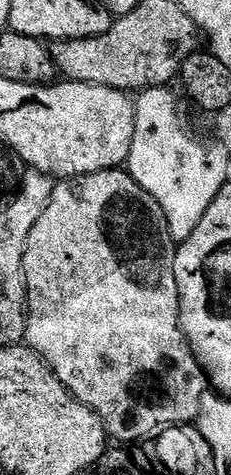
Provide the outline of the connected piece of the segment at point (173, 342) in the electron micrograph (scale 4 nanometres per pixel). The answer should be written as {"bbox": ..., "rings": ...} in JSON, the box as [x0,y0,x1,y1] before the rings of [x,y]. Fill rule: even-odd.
{"bbox":[23,168,209,442],"rings":[[[122,168],[106,169],[100,173],[86,173],[83,177],[72,177],[63,179],[58,182],[51,190],[51,198],[45,207],[45,211],[41,211],[41,219],[37,219],[37,227],[33,227],[33,231],[29,231],[29,239],[25,243],[25,255],[23,256],[23,274],[27,280],[27,336],[26,344],[39,357],[43,358],[44,363],[52,369],[57,378],[68,391],[79,400],[82,405],[88,405],[103,420],[103,426],[107,429],[108,438],[112,442],[115,441],[143,441],[154,438],[156,434],[165,429],[174,429],[180,425],[191,425],[198,422],[199,412],[201,411],[201,399],[209,391],[209,382],[203,368],[199,366],[199,360],[195,357],[195,353],[191,350],[191,344],[187,341],[185,331],[181,327],[181,315],[179,314],[179,292],[177,291],[177,275],[175,274],[175,250],[177,243],[171,238],[169,231],[169,223],[165,219],[165,211],[161,207],[161,203],[157,203],[157,199],[153,199],[153,195],[149,195],[149,191],[145,191],[139,184],[131,178],[130,173]]]}

